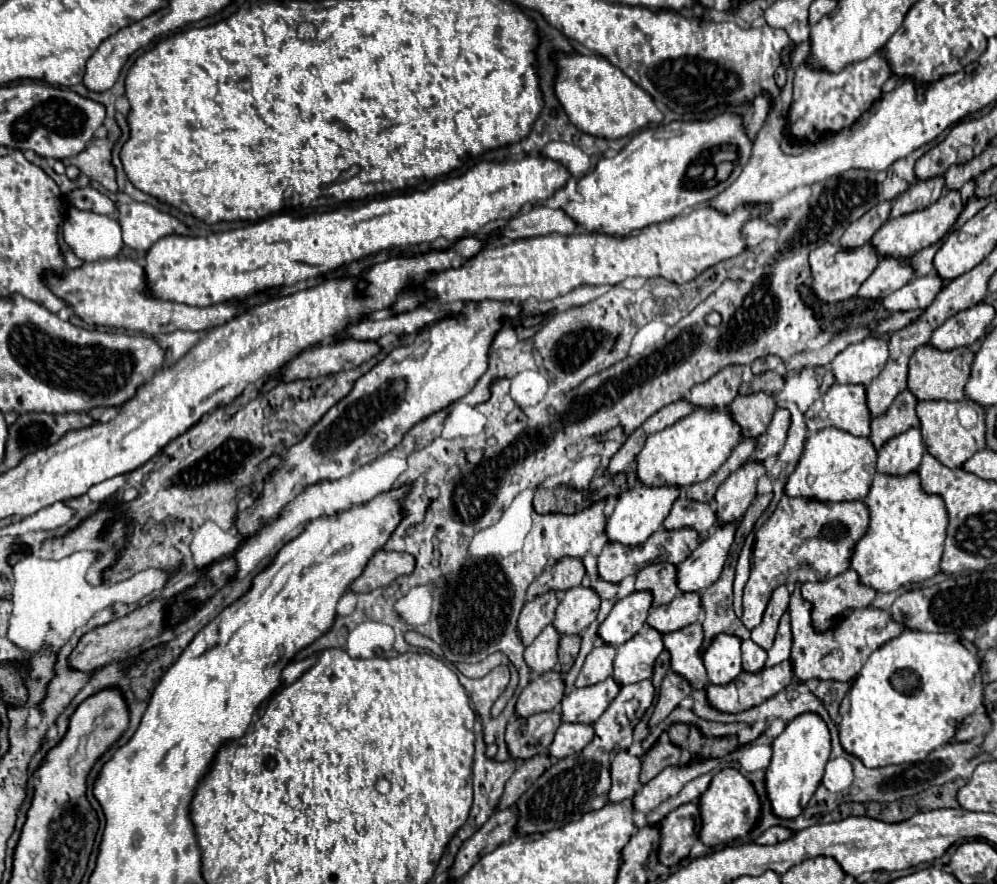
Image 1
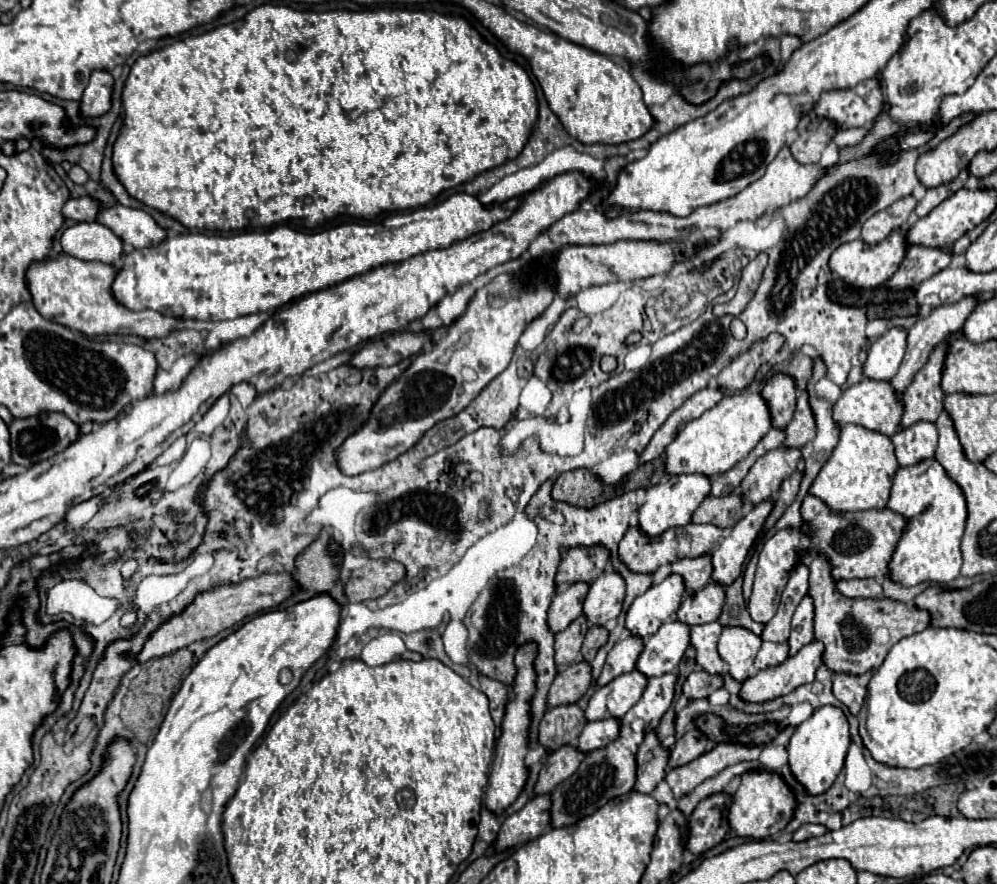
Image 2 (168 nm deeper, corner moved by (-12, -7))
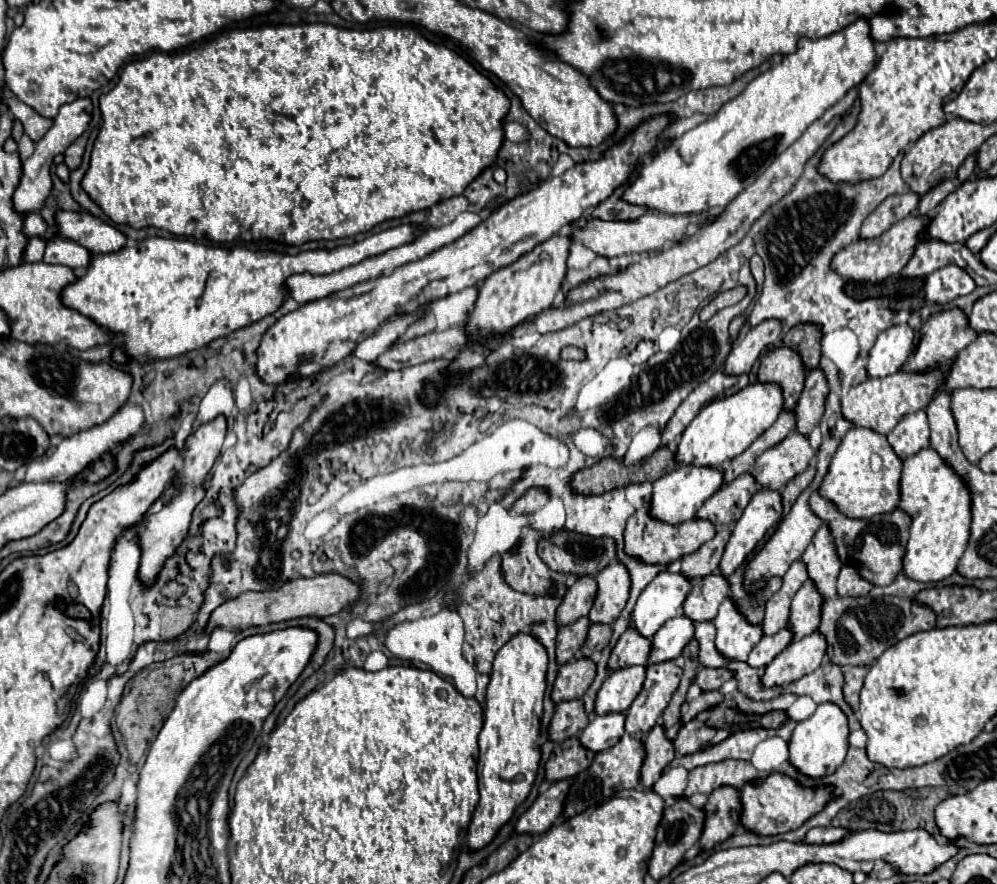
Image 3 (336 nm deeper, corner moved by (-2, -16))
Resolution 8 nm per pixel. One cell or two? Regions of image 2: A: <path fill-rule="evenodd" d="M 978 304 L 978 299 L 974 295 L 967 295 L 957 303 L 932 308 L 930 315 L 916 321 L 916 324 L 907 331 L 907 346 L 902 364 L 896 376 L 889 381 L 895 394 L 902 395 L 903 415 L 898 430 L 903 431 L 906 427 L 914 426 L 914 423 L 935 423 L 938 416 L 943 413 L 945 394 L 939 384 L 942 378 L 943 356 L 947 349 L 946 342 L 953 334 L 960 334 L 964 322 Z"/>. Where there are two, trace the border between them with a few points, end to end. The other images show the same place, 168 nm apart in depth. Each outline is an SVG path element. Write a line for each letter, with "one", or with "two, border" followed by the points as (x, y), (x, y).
A: two, border (945, 343), (941, 342), (930, 353), (925, 363), (912, 377), (911, 382), (902, 395)

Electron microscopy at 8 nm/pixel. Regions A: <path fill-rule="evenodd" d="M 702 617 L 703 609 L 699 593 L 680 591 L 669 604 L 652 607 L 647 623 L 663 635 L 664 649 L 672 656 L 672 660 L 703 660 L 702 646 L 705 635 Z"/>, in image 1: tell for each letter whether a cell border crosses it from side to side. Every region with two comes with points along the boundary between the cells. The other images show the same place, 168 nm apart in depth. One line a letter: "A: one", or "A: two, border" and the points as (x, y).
A: two, border (700, 621), (694, 621), (676, 630), (668, 631), (663, 635)

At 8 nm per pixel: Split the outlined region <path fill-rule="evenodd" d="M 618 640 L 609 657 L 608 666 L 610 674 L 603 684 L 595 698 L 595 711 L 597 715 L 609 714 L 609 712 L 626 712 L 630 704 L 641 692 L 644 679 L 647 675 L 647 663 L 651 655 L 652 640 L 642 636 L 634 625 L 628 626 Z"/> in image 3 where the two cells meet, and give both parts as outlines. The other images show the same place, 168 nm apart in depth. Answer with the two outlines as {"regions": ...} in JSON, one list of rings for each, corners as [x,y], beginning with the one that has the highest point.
{"regions":[[[[634,625],[628,626],[618,640],[609,657],[611,671],[634,665],[647,665],[651,655],[652,640],[642,636]]],[[[645,665],[610,670],[609,676],[601,684],[595,698],[596,714],[626,712],[641,692],[646,675],[647,667]]]]}

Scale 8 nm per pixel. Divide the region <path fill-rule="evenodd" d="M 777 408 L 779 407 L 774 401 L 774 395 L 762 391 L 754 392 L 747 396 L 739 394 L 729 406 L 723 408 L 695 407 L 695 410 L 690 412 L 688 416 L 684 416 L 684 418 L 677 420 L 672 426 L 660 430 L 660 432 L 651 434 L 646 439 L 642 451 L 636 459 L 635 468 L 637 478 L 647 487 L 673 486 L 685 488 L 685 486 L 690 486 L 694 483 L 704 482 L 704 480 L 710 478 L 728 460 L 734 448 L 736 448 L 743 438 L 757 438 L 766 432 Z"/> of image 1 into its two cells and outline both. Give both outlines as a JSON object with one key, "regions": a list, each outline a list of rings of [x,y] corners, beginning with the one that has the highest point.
{"regions":[[[[754,392],[753,394],[744,395],[739,394],[729,405],[731,415],[734,416],[736,422],[738,422],[739,428],[743,438],[757,438],[762,436],[762,433],[766,432],[770,421],[772,421],[773,414],[777,408],[774,401],[774,395],[768,394],[768,392]]],[[[730,407],[697,408],[675,424],[646,439],[636,459],[637,478],[647,487],[685,488],[710,478],[743,440]]]]}

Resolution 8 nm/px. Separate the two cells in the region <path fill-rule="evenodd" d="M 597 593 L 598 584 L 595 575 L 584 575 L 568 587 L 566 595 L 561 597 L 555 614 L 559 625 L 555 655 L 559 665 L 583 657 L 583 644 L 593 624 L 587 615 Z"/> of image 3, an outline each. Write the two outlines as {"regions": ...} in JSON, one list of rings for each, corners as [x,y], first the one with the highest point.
{"regions":[[[[595,575],[581,576],[575,584],[567,588],[566,595],[561,597],[555,614],[559,627],[573,624],[578,618],[587,616],[596,599],[598,584]]],[[[582,616],[573,624],[565,624],[559,627],[555,650],[559,665],[583,657],[582,648],[591,624],[593,622],[587,616]]]]}

